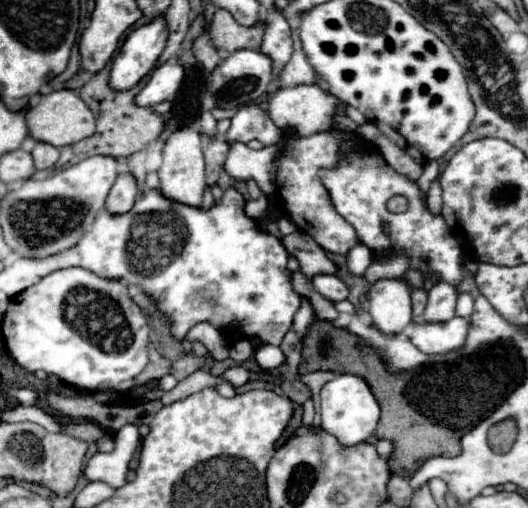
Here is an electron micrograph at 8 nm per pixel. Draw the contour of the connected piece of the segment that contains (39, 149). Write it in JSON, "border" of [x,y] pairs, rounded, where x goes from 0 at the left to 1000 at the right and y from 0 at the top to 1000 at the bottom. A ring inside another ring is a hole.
{"border":[[[70,280],[66,291],[59,295],[59,307],[63,307],[66,331],[85,335],[85,331],[97,331],[112,315],[112,291],[81,283],[81,280]]]}

